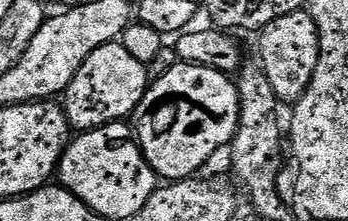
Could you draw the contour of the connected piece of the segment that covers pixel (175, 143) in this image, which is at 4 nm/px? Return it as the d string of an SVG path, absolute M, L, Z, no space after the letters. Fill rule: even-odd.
M174 63L156 81L148 85L133 115L136 139L146 156L148 164L156 175L167 182L185 180L194 177L217 150L230 145L239 130L240 98L238 85L220 70L191 63Z

